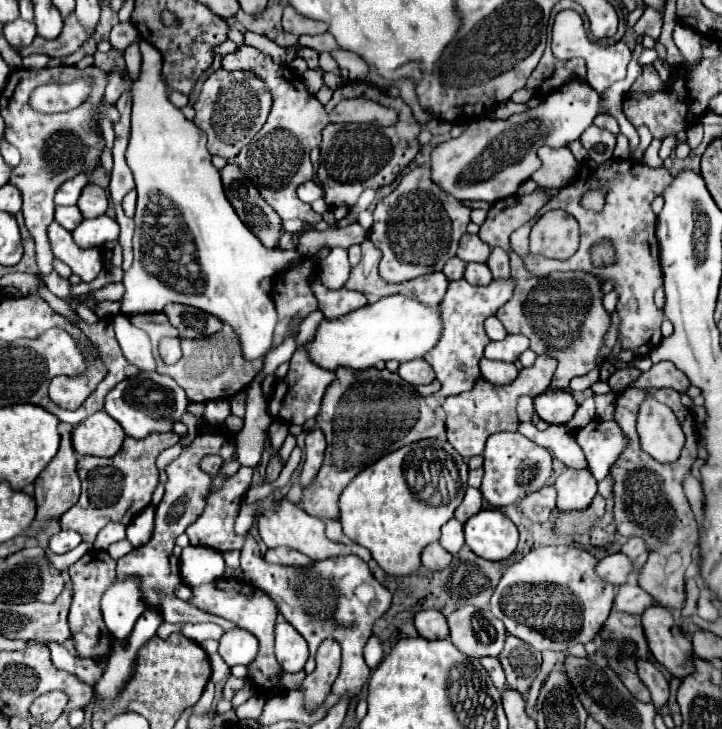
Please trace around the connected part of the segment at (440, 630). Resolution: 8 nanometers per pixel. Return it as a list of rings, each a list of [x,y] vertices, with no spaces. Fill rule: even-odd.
[[[422,610],[414,616],[416,630],[426,640],[440,640],[448,638],[448,624],[446,616],[442,616],[438,610]]]

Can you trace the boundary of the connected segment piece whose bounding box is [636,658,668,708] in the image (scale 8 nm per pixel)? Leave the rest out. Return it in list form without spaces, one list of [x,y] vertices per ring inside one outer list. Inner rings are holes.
[[[638,660],[638,676],[640,680],[648,686],[650,694],[652,694],[652,702],[656,708],[662,708],[668,700],[668,682],[664,678],[664,674],[660,672],[660,668],[656,668],[656,664],[652,660]]]

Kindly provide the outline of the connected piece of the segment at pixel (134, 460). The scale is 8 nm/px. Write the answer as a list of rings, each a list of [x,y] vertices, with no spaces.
[[[166,432],[166,434],[150,434],[144,440],[126,438],[120,452],[112,458],[98,458],[98,456],[82,456],[78,460],[78,474],[82,480],[82,494],[80,500],[62,514],[62,530],[74,530],[82,536],[84,542],[94,542],[96,534],[108,522],[130,524],[134,516],[138,516],[152,500],[152,492],[158,484],[158,468],[156,456],[164,450],[174,446],[180,440],[180,434]]]

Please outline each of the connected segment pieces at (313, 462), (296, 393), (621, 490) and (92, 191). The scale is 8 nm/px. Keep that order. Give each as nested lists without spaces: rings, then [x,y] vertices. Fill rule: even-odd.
[[[314,428],[312,432],[308,432],[306,436],[306,460],[300,468],[300,486],[306,488],[310,484],[310,480],[318,474],[320,466],[322,466],[322,458],[324,458],[324,450],[326,450],[326,440],[320,428]]]
[[[296,350],[290,360],[286,378],[278,380],[276,388],[280,388],[282,382],[288,384],[288,388],[280,400],[280,410],[274,416],[284,422],[302,426],[308,418],[316,418],[322,396],[330,382],[334,382],[334,372],[322,370],[310,362],[302,350]]]
[[[626,388],[616,398],[614,420],[622,426],[622,430],[630,438],[630,444],[628,444],[626,452],[610,468],[610,476],[614,480],[614,486],[612,486],[614,498],[612,500],[614,500],[616,530],[626,538],[640,536],[646,542],[648,562],[642,566],[642,570],[638,574],[638,584],[654,600],[658,600],[664,608],[680,610],[682,604],[684,604],[684,598],[686,598],[684,572],[686,572],[686,566],[692,562],[690,554],[692,554],[692,548],[696,548],[696,542],[698,542],[696,520],[694,520],[690,504],[684,496],[684,490],[682,490],[682,478],[684,478],[684,474],[690,472],[690,466],[696,458],[696,446],[698,446],[698,430],[696,430],[694,414],[692,414],[692,410],[688,410],[680,402],[680,394],[676,390],[656,388],[650,394],[646,394],[638,388]],[[646,396],[652,396],[658,402],[672,408],[672,412],[676,414],[676,418],[678,418],[678,422],[680,422],[680,426],[686,434],[686,444],[684,444],[682,454],[676,462],[660,464],[640,448],[640,438],[638,438],[638,432],[636,432],[636,414],[638,414],[640,402]]]
[[[88,184],[76,204],[84,218],[98,218],[108,210],[108,194],[96,184]]]

